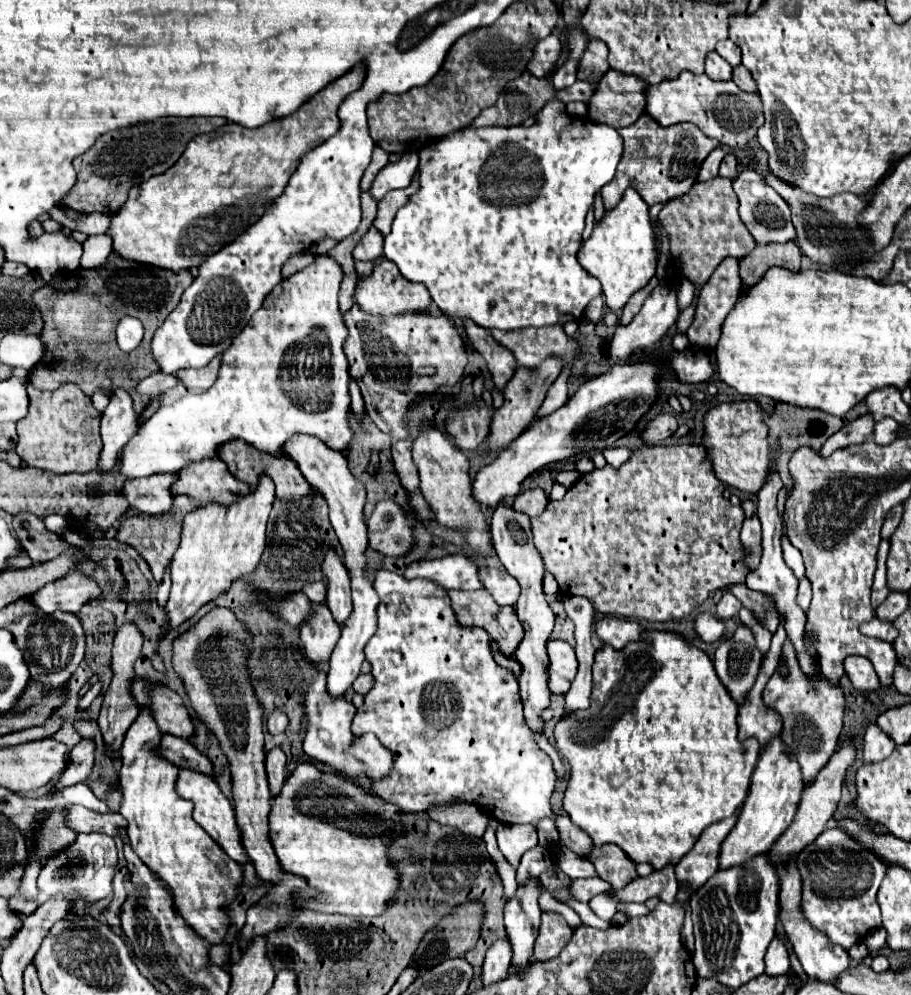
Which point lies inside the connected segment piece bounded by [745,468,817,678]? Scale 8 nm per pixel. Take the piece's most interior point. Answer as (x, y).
(773, 577)

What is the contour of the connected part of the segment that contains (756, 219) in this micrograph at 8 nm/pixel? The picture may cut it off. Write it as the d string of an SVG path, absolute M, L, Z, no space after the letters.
M747 168L743 170L737 180L733 182L733 190L739 198L739 214L743 224L747 226L747 230L751 232L753 240L757 244L771 244L771 242L791 242L797 240L797 232L791 224L791 210L789 204L765 182L765 178L761 174L757 174L755 170Z

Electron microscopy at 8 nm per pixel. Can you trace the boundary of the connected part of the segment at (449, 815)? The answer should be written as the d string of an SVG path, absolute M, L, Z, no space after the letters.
M461 804L461 808L433 808L429 816L433 816L433 820L441 824L459 828L461 832L477 838L485 834L489 824L489 816L485 816L481 808L473 808L471 804Z

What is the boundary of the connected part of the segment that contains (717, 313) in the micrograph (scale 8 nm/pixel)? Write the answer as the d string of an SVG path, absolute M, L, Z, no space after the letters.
M723 260L719 268L713 272L713 276L707 280L707 284L701 288L697 296L697 312L695 320L687 330L687 338L691 344L697 344L701 348L715 348L721 338L721 326L727 318L727 314L735 308L741 294L741 278L739 278L739 260Z

